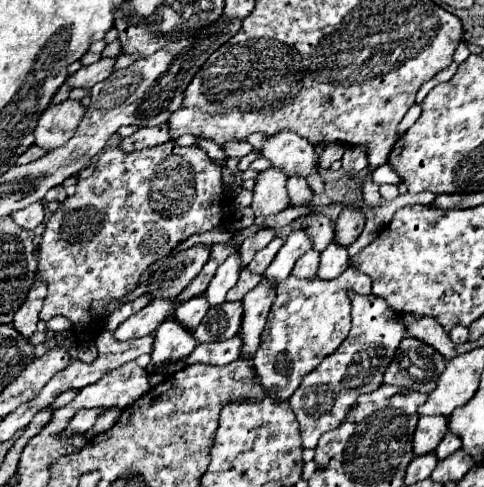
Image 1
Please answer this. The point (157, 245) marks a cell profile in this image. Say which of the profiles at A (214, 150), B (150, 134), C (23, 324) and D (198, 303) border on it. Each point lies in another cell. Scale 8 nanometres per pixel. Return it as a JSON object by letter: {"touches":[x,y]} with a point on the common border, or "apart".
{"A":{"touches":[210,157]},"B":{"touches":[143,149]},"C":{"touches":[45,296]},"D":"apart"}

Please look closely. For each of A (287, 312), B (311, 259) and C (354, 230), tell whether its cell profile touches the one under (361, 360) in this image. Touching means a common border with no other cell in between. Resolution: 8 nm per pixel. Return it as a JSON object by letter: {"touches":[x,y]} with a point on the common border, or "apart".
{"A":{"touches":[341,342]},"B":"apart","C":"apart"}

